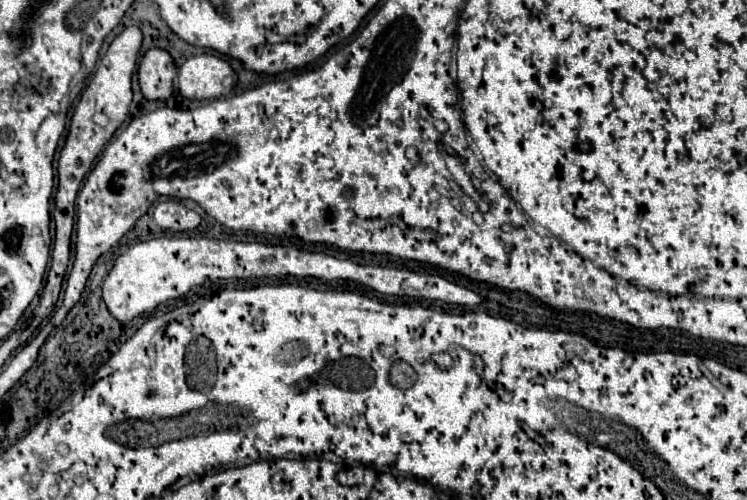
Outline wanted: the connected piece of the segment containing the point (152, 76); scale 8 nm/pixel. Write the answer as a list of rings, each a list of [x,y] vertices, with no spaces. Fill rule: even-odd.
[[[152,48],[144,54],[140,68],[138,68],[138,80],[142,94],[148,100],[166,100],[174,92],[174,78],[176,78],[178,66],[174,64],[172,56],[162,48]]]

